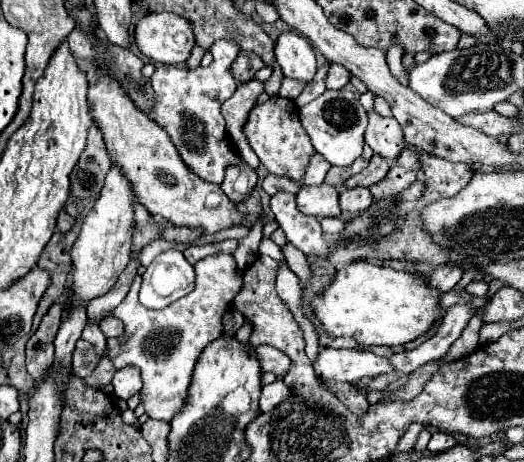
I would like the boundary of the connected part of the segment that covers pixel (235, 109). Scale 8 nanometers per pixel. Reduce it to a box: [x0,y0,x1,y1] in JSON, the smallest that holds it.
[221,81,263,171]

